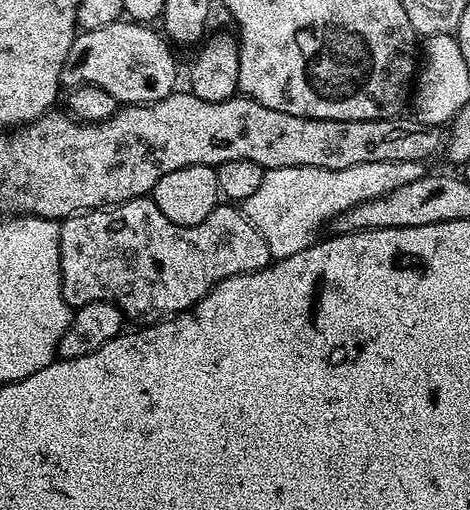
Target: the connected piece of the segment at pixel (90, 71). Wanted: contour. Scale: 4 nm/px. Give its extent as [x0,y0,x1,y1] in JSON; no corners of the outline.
[63,18,178,106]

